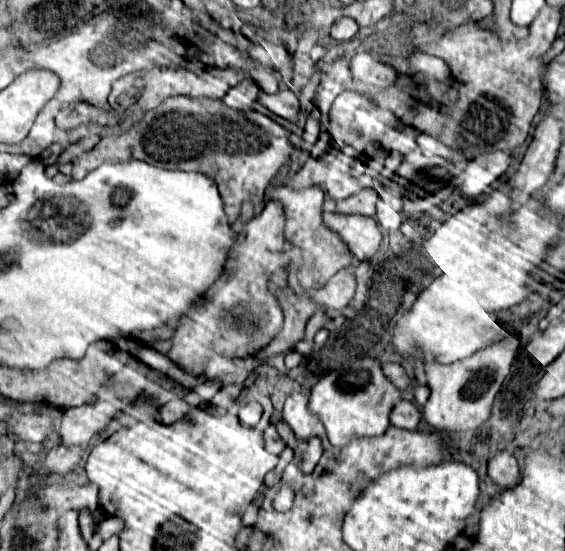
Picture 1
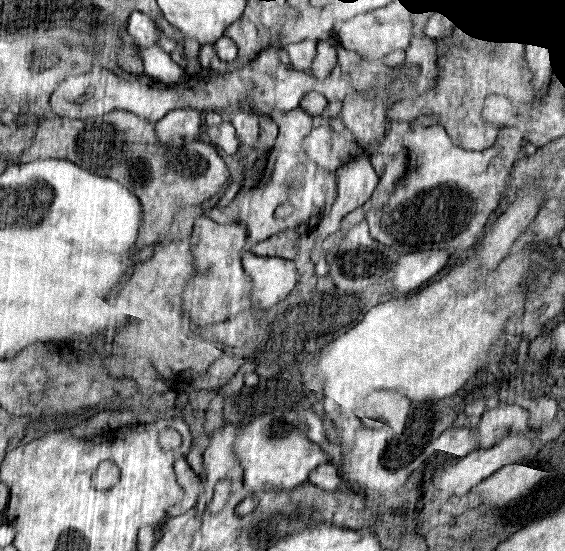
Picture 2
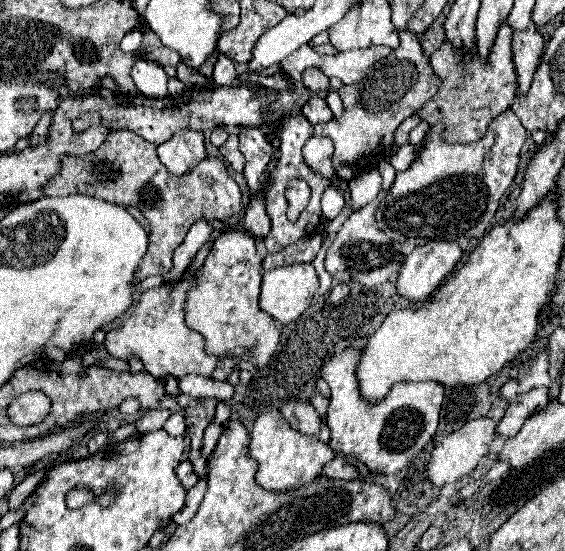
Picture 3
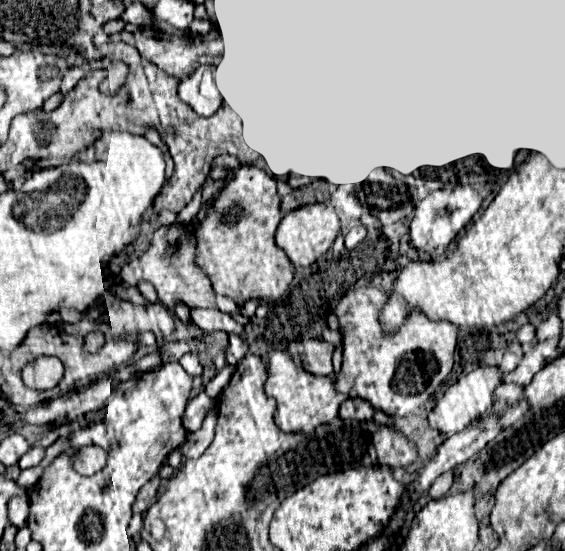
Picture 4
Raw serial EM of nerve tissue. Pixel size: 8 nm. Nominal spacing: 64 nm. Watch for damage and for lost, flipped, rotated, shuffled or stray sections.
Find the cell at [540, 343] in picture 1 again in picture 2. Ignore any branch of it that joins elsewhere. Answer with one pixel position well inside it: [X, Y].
[454, 444]

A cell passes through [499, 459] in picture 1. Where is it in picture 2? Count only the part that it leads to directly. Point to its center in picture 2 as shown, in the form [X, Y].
[414, 550]

